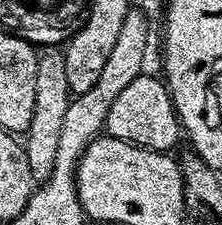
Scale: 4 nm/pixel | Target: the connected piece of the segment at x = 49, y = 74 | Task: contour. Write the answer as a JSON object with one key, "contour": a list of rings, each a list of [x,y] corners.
{"contour":[[[47,49],[39,55],[37,97],[33,99],[33,121],[29,123],[25,132],[29,169],[33,173],[36,184],[39,185],[49,181],[53,173],[53,165],[57,161],[57,141],[61,137],[61,125],[65,125],[65,113],[73,98],[72,80],[67,73],[66,61],[66,54],[59,49]]]}

